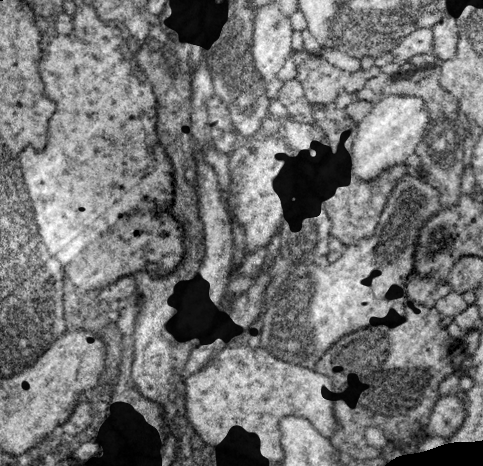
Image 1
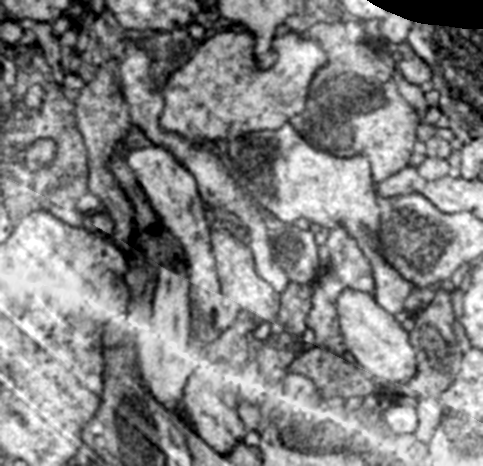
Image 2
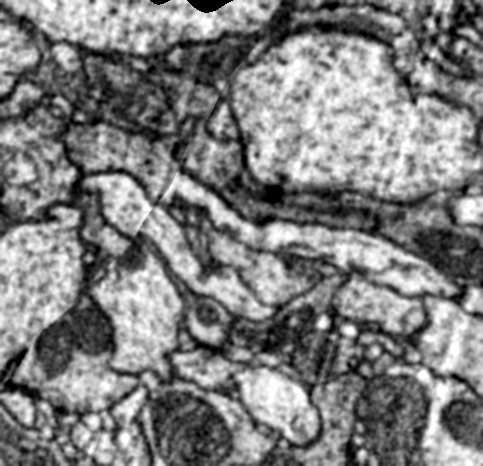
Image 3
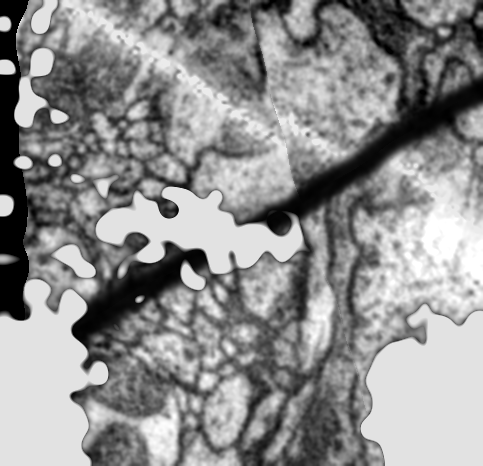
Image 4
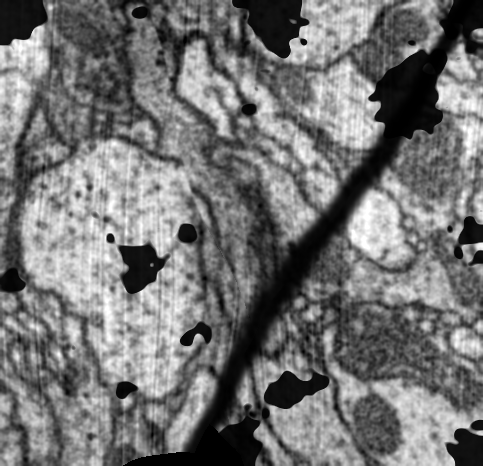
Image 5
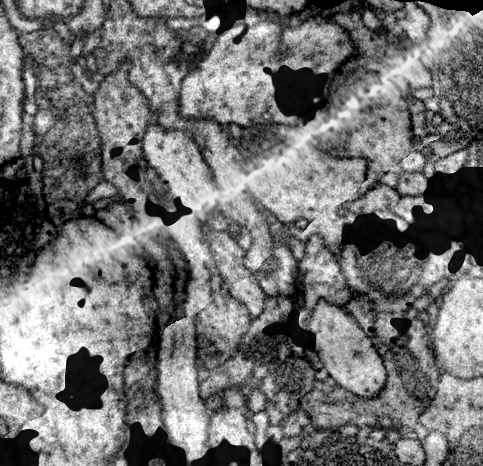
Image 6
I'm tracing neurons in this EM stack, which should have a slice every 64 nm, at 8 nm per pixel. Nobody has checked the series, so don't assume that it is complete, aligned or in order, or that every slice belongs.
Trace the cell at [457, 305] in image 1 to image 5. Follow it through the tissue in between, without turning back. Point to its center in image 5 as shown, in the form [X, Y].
[455, 61]

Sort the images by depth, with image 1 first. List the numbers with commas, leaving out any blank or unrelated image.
1, 4, 2, 6, 3, 5

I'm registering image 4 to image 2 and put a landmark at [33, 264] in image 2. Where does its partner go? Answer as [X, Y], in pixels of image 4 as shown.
[460, 253]

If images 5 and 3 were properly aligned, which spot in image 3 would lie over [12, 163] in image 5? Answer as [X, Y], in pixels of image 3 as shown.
[248, 40]

